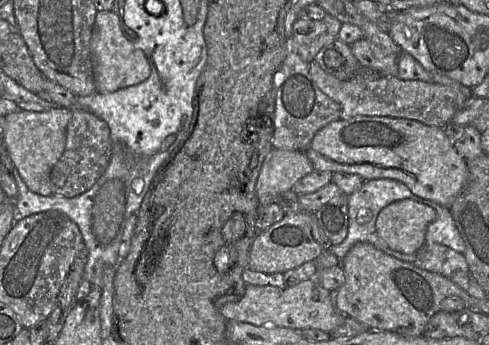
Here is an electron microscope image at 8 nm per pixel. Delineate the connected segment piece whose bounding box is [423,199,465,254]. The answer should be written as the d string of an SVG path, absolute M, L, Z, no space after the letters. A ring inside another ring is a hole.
M425 199L423 204L430 206L436 212L436 219L427 227L426 242L441 244L463 254L465 244L449 209L428 199Z

